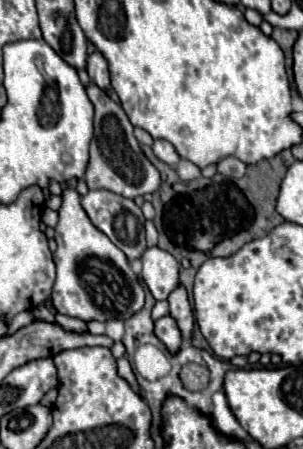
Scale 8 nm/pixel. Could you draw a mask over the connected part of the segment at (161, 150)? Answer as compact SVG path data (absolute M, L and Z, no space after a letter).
M154 140L152 150L154 150L154 154L156 154L162 162L166 162L168 166L176 166L176 164L180 162L180 156L178 156L176 148L174 148L170 142L166 142L166 140Z

